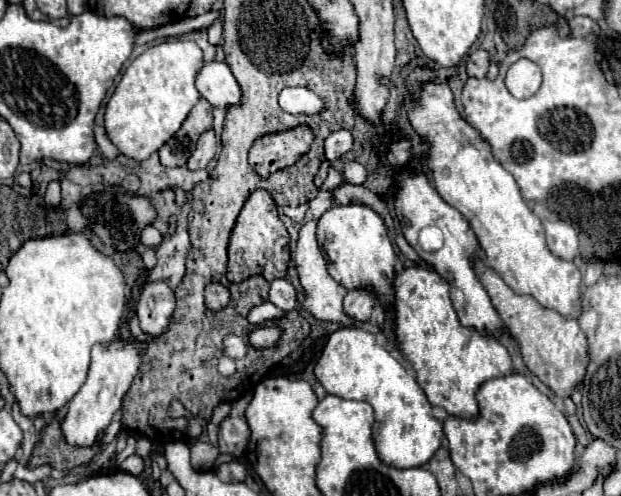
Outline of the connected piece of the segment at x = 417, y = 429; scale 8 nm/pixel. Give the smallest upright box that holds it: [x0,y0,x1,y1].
[315,328,443,468]

